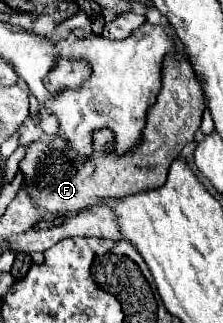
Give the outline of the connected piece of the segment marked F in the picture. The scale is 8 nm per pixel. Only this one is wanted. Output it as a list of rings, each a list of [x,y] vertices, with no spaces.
[[[184,51],[166,55],[162,65],[162,89],[158,101],[148,111],[148,121],[144,127],[142,143],[128,155],[110,157],[104,145],[112,141],[110,131],[98,131],[94,135],[94,155],[90,161],[80,161],[70,147],[56,139],[40,139],[28,145],[26,157],[20,163],[20,171],[26,181],[24,187],[40,207],[48,211],[80,211],[104,199],[118,199],[146,189],[156,189],[166,181],[172,161],[180,155],[186,143],[194,141],[196,131],[200,129],[202,115],[206,109],[206,95],[202,79],[196,75],[190,57]]]

